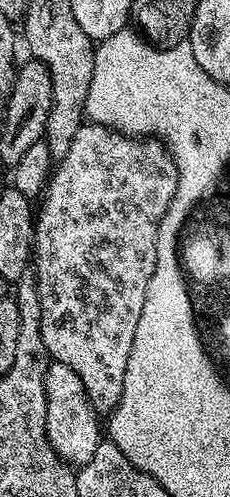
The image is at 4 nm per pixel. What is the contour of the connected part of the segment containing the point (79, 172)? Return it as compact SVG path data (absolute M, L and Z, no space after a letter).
M82 123L67 146L67 154L56 161L49 185L39 200L33 225L31 267L37 275L39 306L42 307L43 345L50 357L71 366L83 382L85 397L98 414L108 414L123 394L127 358L135 342L139 314L151 274L155 270L157 231L177 189L177 167L168 148L156 138L134 138L105 128Z

